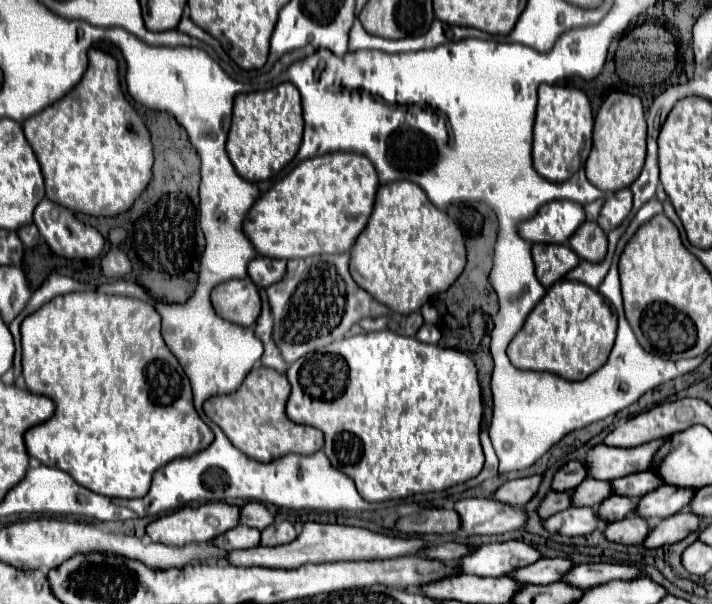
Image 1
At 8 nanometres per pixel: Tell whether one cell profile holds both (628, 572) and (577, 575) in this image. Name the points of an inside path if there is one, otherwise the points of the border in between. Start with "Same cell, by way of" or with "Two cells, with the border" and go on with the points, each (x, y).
Same cell, by way of (602, 577)

